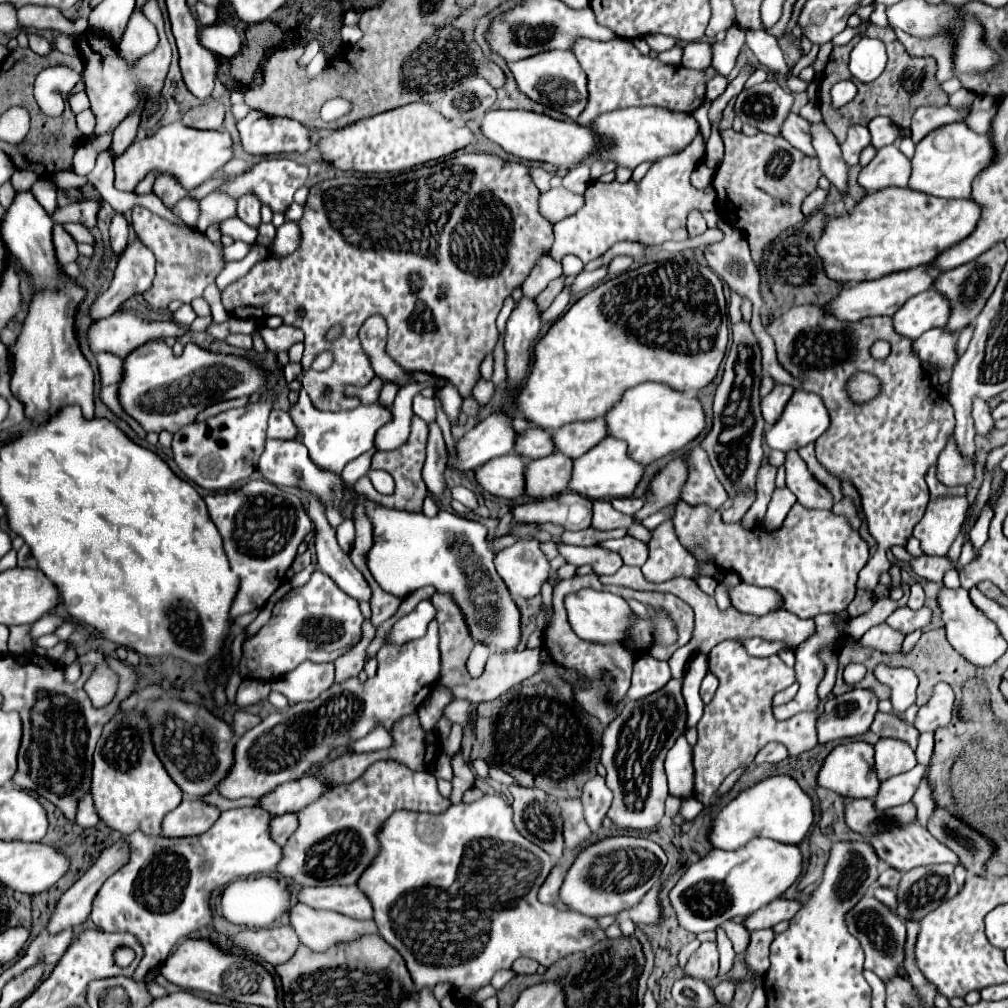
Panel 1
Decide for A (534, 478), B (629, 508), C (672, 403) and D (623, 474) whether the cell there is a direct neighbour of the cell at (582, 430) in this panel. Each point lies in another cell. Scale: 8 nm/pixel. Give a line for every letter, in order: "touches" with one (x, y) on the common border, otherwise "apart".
A: touches (564, 455)
B: apart
C: touches (605, 424)
D: touches (590, 448)

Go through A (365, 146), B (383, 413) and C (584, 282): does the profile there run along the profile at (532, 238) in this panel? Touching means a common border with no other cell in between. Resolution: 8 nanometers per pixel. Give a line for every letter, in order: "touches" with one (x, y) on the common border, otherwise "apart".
A: touches (429, 163)
B: touches (325, 410)
C: apart

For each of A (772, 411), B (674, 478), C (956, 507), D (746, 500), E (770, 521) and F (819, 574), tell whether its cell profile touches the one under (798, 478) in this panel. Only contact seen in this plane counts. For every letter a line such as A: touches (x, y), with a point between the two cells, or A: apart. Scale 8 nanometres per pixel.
A: apart
B: apart
C: apart
D: apart
E: touches (791, 492)
F: touches (812, 508)

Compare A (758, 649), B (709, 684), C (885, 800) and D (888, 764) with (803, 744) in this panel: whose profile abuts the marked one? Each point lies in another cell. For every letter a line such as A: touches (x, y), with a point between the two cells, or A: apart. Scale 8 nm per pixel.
A: touches (754, 655)
B: touches (717, 685)
C: apart
D: apart

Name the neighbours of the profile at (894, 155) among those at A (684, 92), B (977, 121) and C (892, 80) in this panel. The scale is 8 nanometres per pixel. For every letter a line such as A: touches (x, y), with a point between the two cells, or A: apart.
A: apart
B: apart
C: apart

